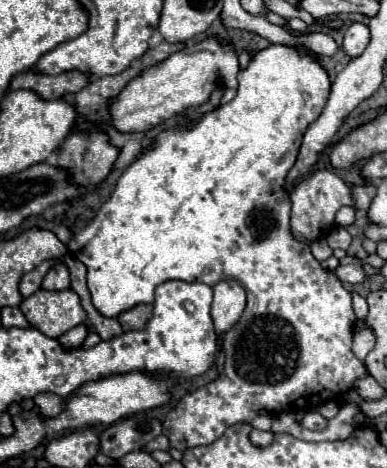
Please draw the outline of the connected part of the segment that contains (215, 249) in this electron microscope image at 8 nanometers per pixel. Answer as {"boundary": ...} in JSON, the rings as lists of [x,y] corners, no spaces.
{"boundary":[[[268,45],[266,49],[258,51],[252,57],[252,61],[248,63],[246,69],[240,69],[240,73],[238,73],[238,93],[228,105],[220,105],[214,111],[204,113],[194,123],[184,121],[184,123],[174,125],[172,129],[164,129],[162,133],[158,133],[152,147],[148,151],[144,151],[140,157],[136,157],[136,161],[130,167],[124,169],[124,173],[118,179],[108,203],[102,205],[102,209],[92,219],[92,223],[88,227],[84,227],[80,233],[76,233],[68,243],[70,253],[74,257],[78,257],[88,267],[88,289],[92,293],[94,307],[100,313],[106,313],[106,317],[116,317],[118,313],[122,313],[122,309],[130,309],[130,305],[152,303],[156,285],[160,285],[164,281],[170,281],[170,279],[200,281],[200,283],[206,283],[210,286],[214,286],[221,280],[236,279],[240,285],[244,285],[244,289],[248,293],[248,305],[246,305],[244,317],[240,317],[240,321],[224,337],[226,361],[224,361],[222,373],[218,375],[216,381],[212,381],[212,383],[188,393],[186,397],[182,397],[176,403],[176,407],[172,407],[168,411],[166,419],[162,421],[162,433],[170,439],[170,447],[174,447],[174,449],[184,451],[188,447],[196,447],[196,445],[208,445],[208,443],[216,441],[230,425],[252,423],[258,415],[274,417],[282,411],[306,409],[312,403],[312,399],[316,397],[316,393],[318,393],[318,405],[322,405],[328,399],[340,399],[342,393],[352,389],[352,383],[358,377],[366,375],[364,363],[358,361],[352,353],[352,333],[354,333],[354,319],[356,317],[354,317],[354,311],[352,311],[350,291],[346,291],[342,287],[342,283],[338,281],[338,277],[334,277],[332,271],[324,269],[314,259],[308,245],[302,245],[300,241],[294,241],[294,237],[290,237],[290,199],[288,199],[288,191],[284,189],[284,179],[286,179],[286,173],[290,171],[290,167],[296,161],[296,155],[298,155],[298,149],[300,149],[302,135],[304,135],[306,127],[322,113],[322,109],[328,101],[328,95],[330,95],[330,77],[328,77],[326,69],[320,65],[318,57],[312,51],[298,51],[298,49],[288,47],[288,45]]]}

